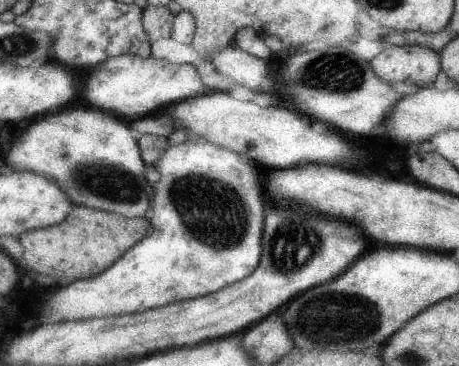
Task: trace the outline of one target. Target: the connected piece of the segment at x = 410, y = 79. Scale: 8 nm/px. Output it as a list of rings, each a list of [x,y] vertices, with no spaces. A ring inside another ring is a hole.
[[[391,45],[371,58],[371,68],[385,82],[431,84],[440,70],[440,54],[423,46]]]

